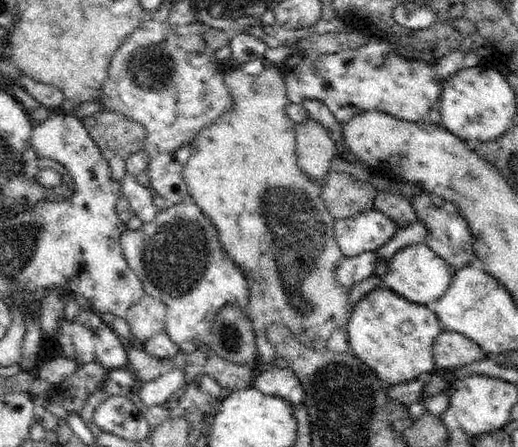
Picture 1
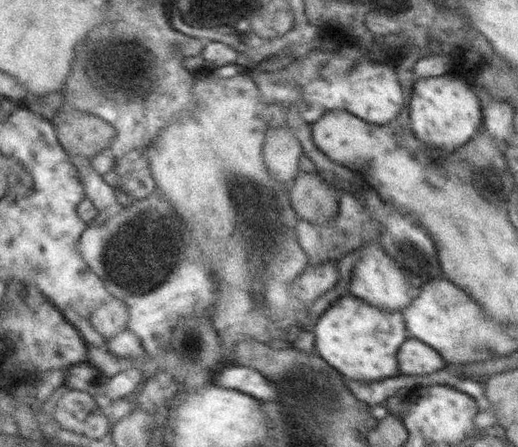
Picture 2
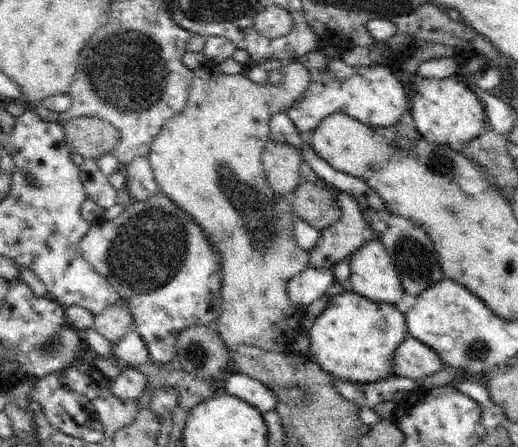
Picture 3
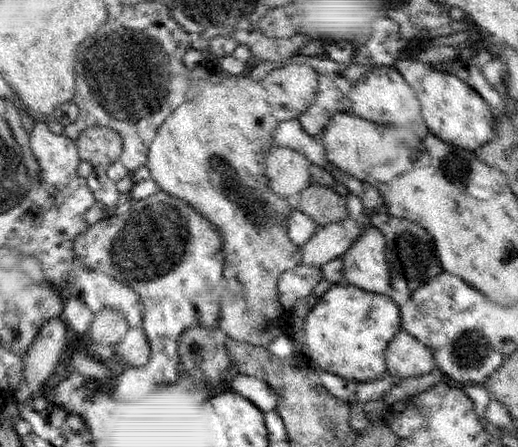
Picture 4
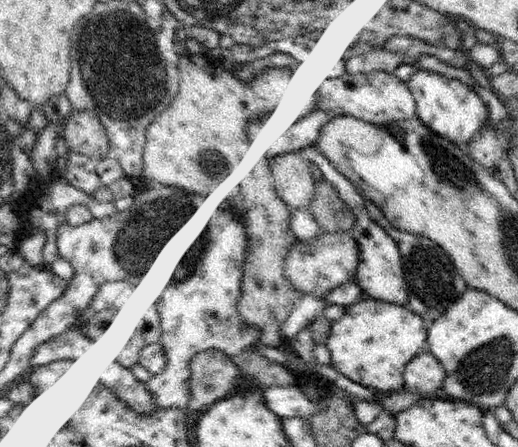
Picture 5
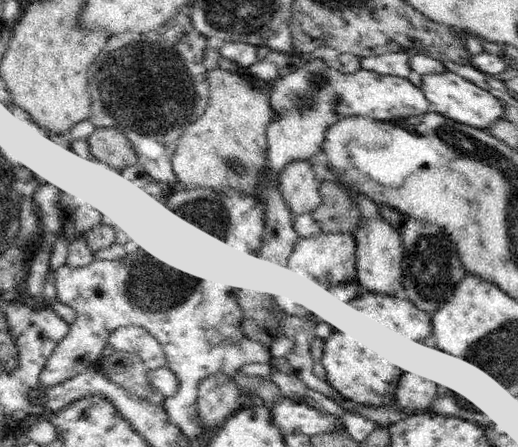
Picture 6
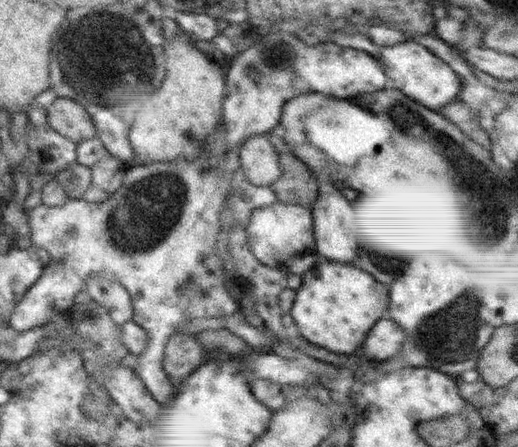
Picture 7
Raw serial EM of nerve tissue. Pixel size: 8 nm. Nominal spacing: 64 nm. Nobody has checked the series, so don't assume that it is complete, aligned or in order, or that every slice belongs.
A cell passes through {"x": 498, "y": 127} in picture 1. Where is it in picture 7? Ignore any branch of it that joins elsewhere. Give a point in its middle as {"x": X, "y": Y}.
{"x": 416, "y": 70}

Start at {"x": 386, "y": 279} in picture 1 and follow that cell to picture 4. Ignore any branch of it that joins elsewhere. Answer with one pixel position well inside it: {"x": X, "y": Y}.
{"x": 364, "y": 263}

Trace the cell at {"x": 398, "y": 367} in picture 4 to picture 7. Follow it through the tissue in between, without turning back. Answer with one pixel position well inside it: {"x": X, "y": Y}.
{"x": 386, "y": 338}

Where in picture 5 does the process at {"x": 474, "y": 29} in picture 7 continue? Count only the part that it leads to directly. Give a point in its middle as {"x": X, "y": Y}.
{"x": 511, "y": 83}

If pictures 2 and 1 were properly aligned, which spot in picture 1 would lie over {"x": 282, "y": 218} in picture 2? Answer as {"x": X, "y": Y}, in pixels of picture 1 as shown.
{"x": 316, "y": 217}

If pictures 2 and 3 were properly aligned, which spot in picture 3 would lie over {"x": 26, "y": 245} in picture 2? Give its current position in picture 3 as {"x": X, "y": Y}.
{"x": 32, "y": 244}

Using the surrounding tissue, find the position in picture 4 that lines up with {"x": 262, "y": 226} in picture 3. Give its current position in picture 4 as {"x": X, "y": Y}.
{"x": 260, "y": 221}

